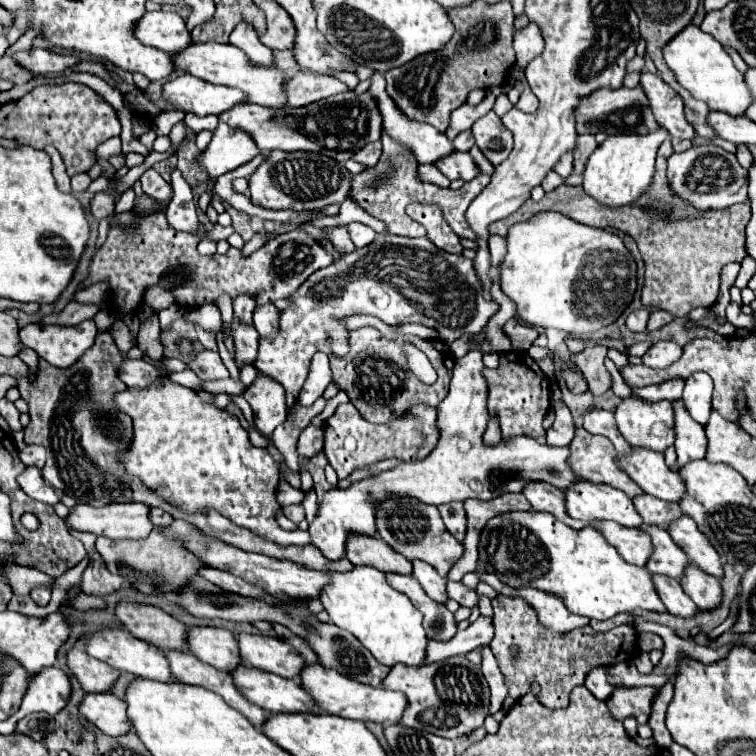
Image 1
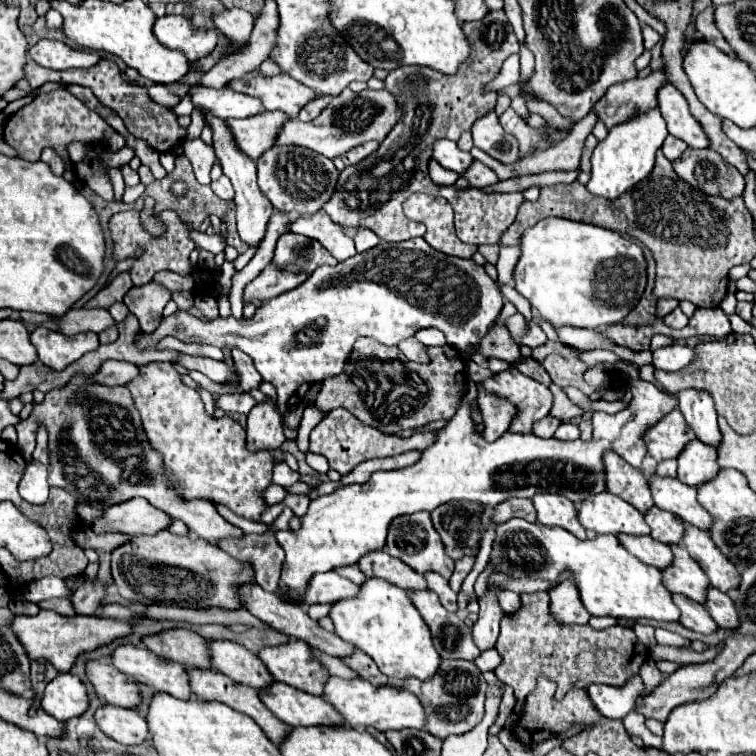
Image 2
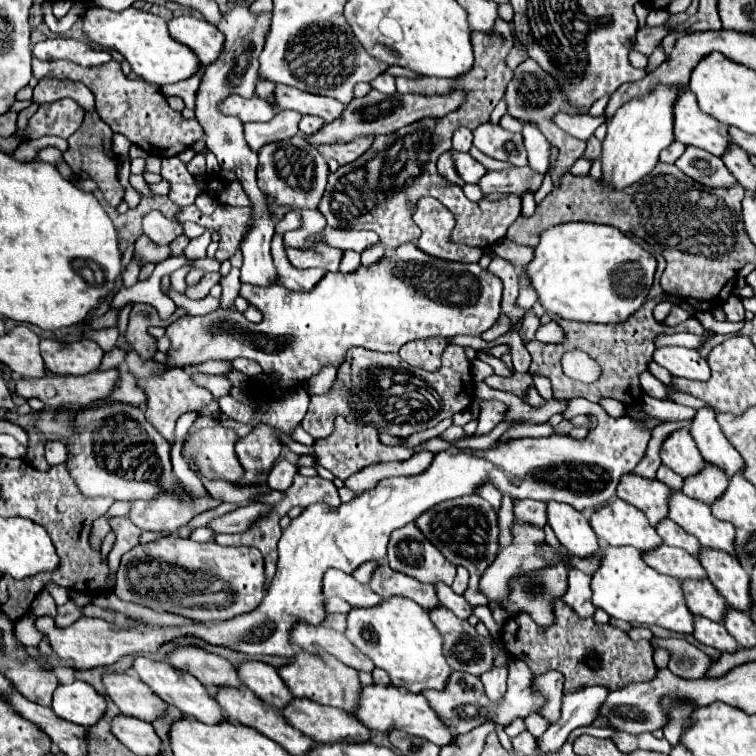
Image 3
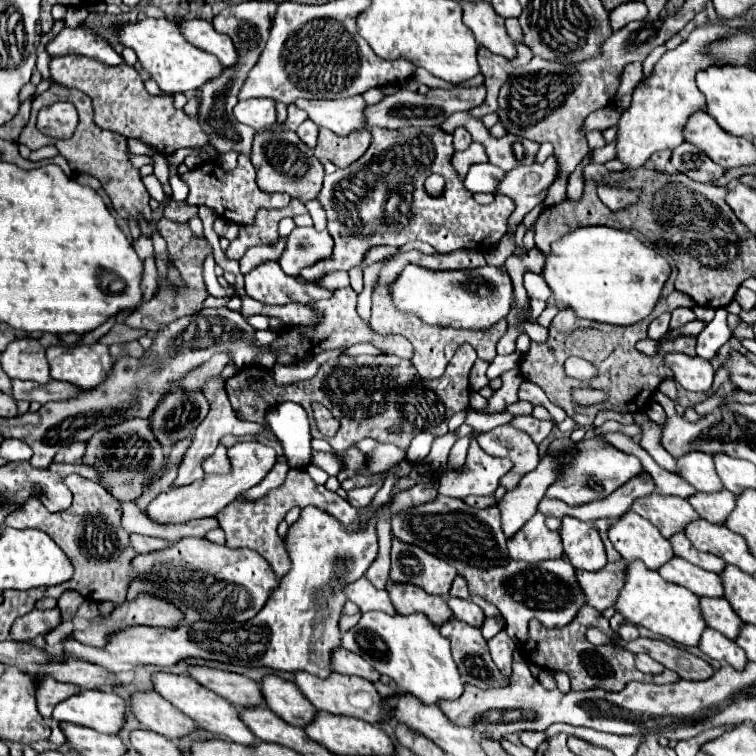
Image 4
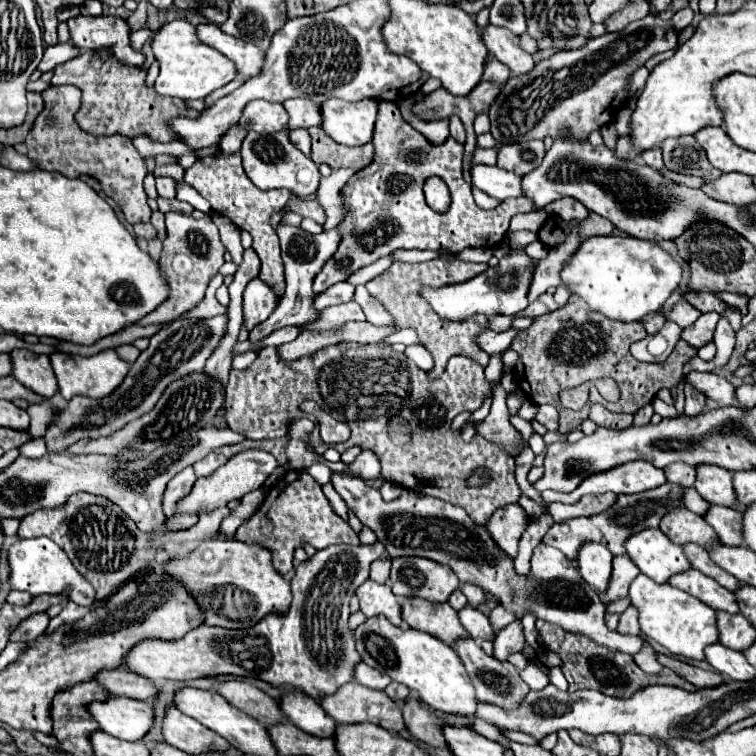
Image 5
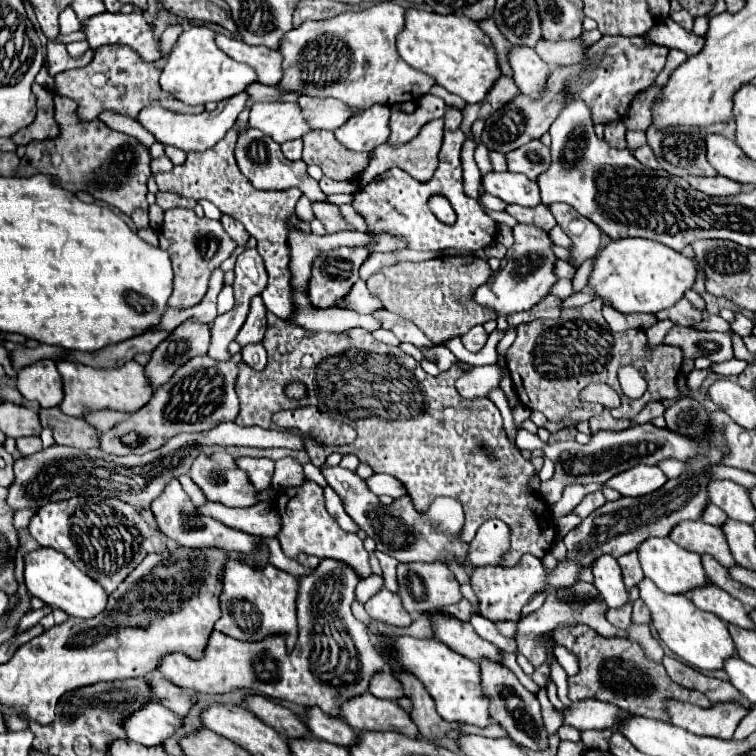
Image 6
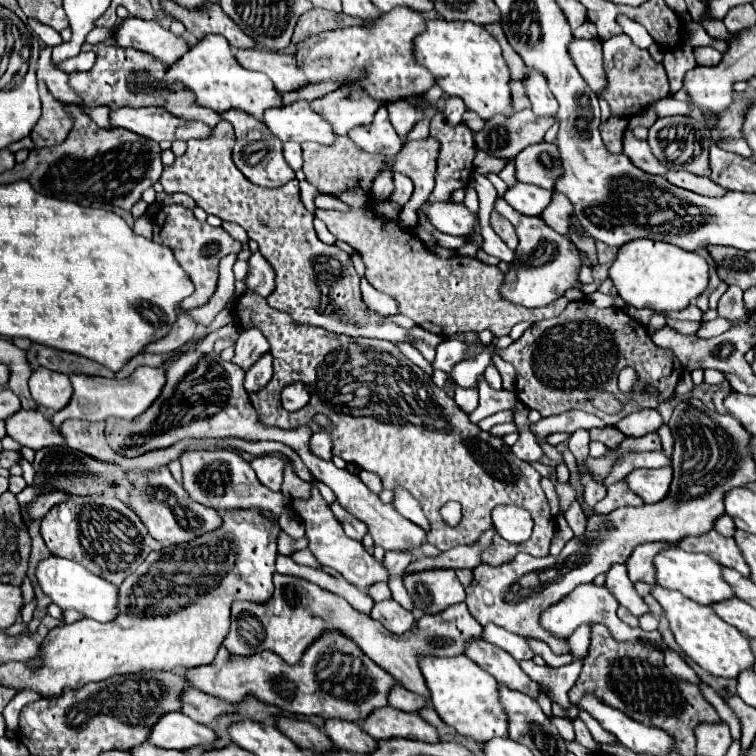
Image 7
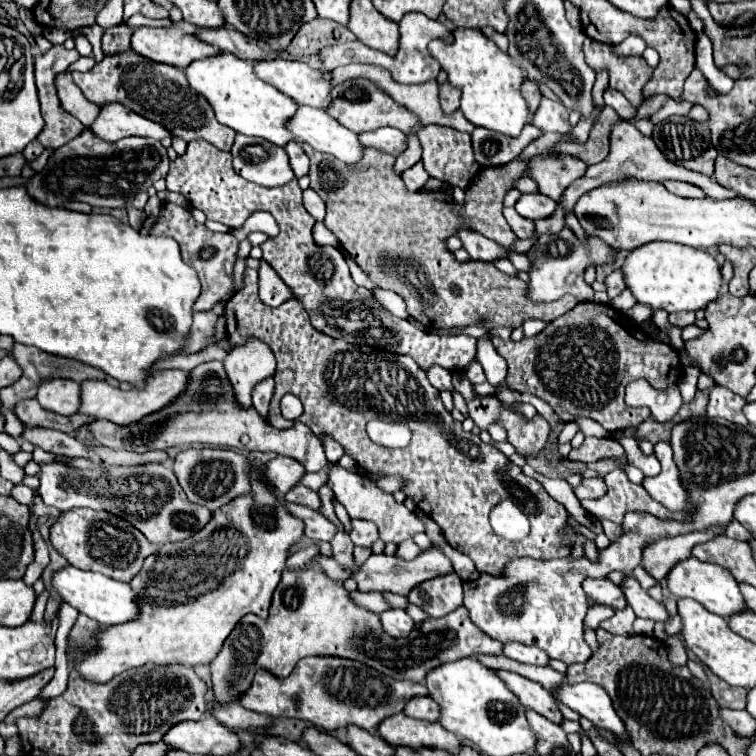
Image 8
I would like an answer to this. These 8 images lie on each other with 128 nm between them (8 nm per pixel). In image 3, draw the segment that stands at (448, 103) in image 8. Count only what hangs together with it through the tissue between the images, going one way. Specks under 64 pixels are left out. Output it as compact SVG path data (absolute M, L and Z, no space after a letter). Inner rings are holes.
M458 128L452 138L452 150L468 152L472 148L472 132L468 128Z

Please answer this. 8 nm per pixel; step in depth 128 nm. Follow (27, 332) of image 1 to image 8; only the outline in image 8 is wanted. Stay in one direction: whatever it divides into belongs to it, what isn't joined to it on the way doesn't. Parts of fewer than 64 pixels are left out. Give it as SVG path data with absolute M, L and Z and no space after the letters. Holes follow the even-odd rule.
M156 370L156 372L152 372L152 376L148 376L148 388L144 388L144 392L140 392L140 390L126 390L124 392L120 388L106 384L104 380L100 380L100 382L86 380L82 384L80 412L92 414L102 420L110 420L120 426L128 426L128 424L140 422L144 416L154 414L154 412L166 408L168 404L172 404L178 396L182 396L186 392L188 380L190 380L190 372L186 372L186 370Z

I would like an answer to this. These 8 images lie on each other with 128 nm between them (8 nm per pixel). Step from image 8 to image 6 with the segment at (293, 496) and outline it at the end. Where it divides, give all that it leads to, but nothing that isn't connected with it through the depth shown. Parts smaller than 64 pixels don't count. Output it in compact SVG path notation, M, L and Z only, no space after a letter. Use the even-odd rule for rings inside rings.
M280 458L276 462L276 472L274 472L274 490L288 488L288 486L302 486L304 484L304 472L302 466L294 458Z

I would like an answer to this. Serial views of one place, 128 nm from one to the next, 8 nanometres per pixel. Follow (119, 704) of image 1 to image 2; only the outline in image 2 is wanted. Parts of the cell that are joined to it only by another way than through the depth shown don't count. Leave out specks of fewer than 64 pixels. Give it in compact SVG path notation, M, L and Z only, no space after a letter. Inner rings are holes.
M104 704L96 710L96 722L106 736L126 746L142 744L150 736L146 720L136 710Z

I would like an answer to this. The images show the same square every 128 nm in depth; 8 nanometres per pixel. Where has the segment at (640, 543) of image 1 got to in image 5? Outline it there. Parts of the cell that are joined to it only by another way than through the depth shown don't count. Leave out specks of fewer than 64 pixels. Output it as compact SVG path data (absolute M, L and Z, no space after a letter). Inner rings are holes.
M694 570L692 572L682 572L680 576L672 576L672 586L688 592L690 596L702 600L704 604L708 604L714 610L724 610L728 614L738 614L738 602L734 598L734 594L726 588L722 588L720 584L716 584L712 578L704 576L702 572Z

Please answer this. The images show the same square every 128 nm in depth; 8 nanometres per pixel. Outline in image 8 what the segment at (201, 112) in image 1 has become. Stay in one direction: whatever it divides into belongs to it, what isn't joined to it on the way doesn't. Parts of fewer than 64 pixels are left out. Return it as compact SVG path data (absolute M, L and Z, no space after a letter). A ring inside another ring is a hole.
M300 106L296 116L288 122L292 134L300 142L308 142L318 152L326 152L342 160L344 164L358 164L362 160L364 146L358 134L336 122L326 110Z

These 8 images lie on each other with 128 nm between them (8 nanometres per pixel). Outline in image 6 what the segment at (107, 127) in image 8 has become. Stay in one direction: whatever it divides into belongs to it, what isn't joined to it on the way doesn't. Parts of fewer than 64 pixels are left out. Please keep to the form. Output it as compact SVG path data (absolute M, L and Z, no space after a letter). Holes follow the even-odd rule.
M240 94L240 96L234 96L232 100L222 100L214 112L202 112L202 114L194 114L194 116L176 114L158 104L152 104L152 106L142 108L136 120L162 144L172 144L184 152L190 152L190 150L204 152L204 150L212 148L218 140L222 140L224 134L228 132L228 128L234 126L238 114L246 106L246 100L248 100L248 94Z

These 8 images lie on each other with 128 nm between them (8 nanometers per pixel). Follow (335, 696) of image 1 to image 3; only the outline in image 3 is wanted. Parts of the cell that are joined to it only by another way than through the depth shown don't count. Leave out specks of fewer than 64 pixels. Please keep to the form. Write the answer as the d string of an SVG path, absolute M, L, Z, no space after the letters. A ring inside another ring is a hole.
M392 684L388 686L366 686L364 692L360 694L360 708L354 712L354 716L364 724L368 726L370 730L404 730L412 736L420 736L420 738L426 738L428 742L436 744L436 746L446 746L446 744L452 744L456 742L456 734L438 718L438 714L430 708L428 700L422 696L422 694L414 694L414 692L408 692L406 688L396 688Z

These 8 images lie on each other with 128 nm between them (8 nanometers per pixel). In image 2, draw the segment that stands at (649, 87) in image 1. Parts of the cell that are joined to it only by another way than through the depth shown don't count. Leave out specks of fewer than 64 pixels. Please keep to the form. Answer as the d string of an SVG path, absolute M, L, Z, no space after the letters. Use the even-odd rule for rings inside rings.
M664 86L658 92L658 108L672 136L684 140L690 148L708 148L708 136L700 122L690 114L688 102L678 88Z

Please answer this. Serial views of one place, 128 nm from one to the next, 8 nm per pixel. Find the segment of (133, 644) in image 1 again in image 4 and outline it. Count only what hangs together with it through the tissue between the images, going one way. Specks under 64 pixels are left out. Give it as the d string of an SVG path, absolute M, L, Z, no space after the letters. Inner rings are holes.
M154 674L154 688L156 692L166 698L170 704L174 704L180 712L184 712L186 716L190 716L192 720L198 722L200 728L224 736L236 744L248 744L248 746L256 746L256 736L248 730L248 726L240 720L240 712L222 696L214 694L208 688L202 688L194 678L190 676L176 676L176 674Z

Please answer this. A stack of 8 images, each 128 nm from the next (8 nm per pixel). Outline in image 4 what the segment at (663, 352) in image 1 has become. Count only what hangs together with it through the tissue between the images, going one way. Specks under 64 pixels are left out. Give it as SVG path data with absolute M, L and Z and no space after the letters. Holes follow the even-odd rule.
M666 354L664 362L668 362L668 366L674 372L676 382L692 392L706 392L710 390L712 382L714 382L714 368L708 360L700 358L700 356L684 356L684 354Z

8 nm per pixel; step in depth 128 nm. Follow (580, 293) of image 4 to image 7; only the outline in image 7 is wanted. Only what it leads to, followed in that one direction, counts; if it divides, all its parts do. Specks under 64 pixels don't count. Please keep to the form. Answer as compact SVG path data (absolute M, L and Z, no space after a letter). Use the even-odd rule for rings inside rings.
M632 240L618 250L610 268L610 278L626 304L634 308L650 308L656 312L682 310L692 304L708 288L708 262L696 252L682 250L668 242Z

